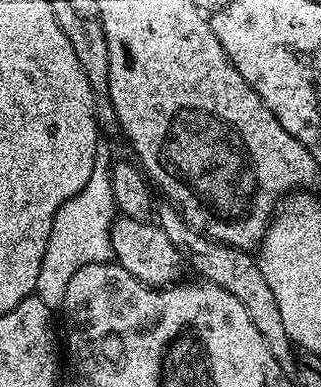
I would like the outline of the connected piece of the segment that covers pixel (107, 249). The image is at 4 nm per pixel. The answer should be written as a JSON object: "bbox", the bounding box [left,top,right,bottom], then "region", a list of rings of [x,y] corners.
{"bbox":[34,152,118,308],"region":[[[104,152],[97,153],[94,172],[90,172],[90,180],[86,180],[86,188],[78,192],[70,200],[58,208],[54,216],[54,224],[50,228],[50,240],[46,244],[46,256],[42,256],[42,268],[38,272],[38,284],[34,291],[35,297],[42,300],[42,304],[53,308],[63,307],[66,296],[66,284],[70,284],[70,279],[74,277],[74,272],[78,268],[86,268],[86,264],[102,264],[113,261],[114,255],[110,244],[110,228],[113,218],[117,217],[118,211],[114,204],[114,192],[110,188],[110,158]]]}

